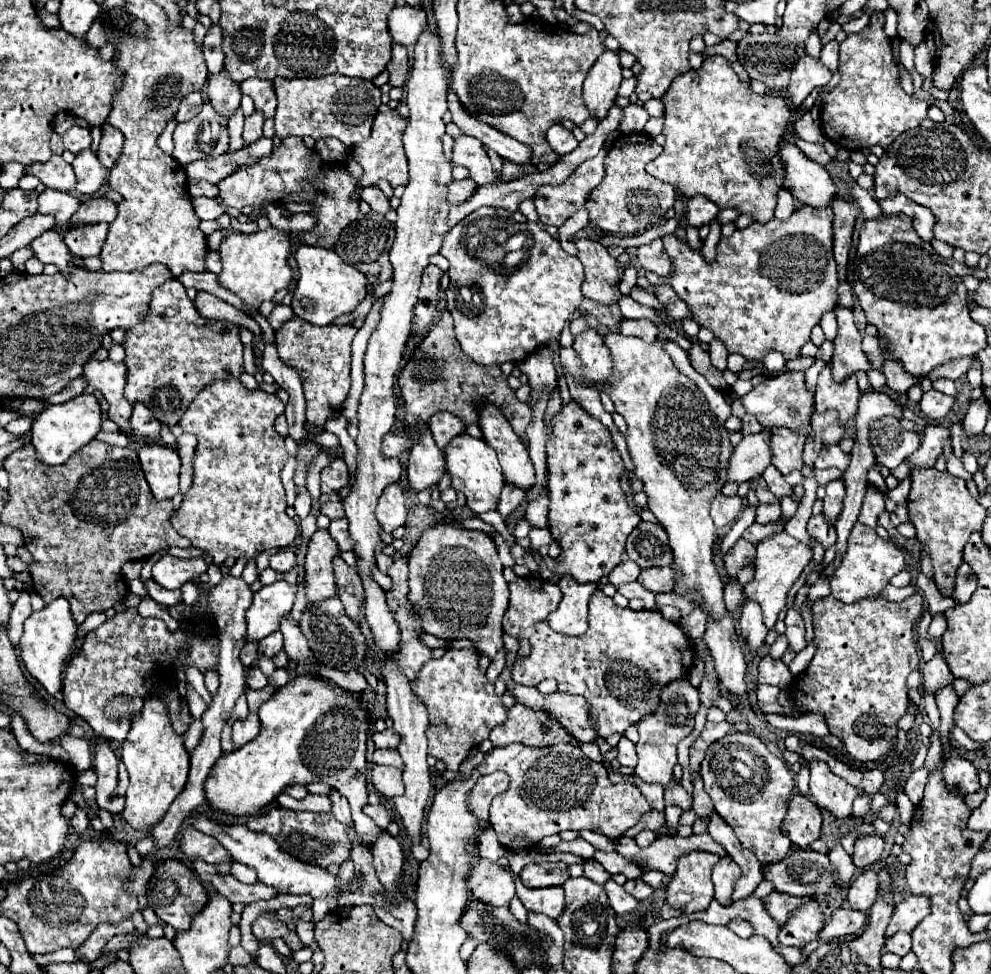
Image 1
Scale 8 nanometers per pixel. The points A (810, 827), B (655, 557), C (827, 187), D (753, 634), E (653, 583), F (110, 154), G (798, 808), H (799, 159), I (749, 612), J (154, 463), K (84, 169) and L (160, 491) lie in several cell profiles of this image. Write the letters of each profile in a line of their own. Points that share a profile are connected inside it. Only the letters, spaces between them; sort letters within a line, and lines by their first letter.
A G
B
C H
D I
E
F
J L
K

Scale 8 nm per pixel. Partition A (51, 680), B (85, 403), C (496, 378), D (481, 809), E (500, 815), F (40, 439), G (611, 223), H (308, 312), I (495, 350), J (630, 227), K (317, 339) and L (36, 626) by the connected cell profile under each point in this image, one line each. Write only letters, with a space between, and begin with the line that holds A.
A L
B F
C
D
E
G J
H
I
K

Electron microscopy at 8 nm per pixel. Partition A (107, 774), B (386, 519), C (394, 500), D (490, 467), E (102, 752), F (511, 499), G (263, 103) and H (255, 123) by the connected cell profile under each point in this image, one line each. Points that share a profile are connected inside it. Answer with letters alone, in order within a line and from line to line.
A E
B C
D
F
G
H

